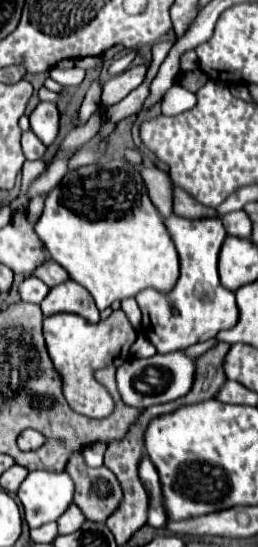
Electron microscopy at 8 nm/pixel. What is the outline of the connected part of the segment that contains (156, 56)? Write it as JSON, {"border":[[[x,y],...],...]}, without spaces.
{"border":[[[161,41],[161,43],[157,43],[157,45],[153,47],[153,61],[151,61],[151,67],[149,67],[149,71],[147,71],[147,81],[149,81],[151,77],[155,77],[159,65],[161,65],[163,59],[167,57],[169,49],[171,49],[171,43],[167,43],[167,41]]]}

